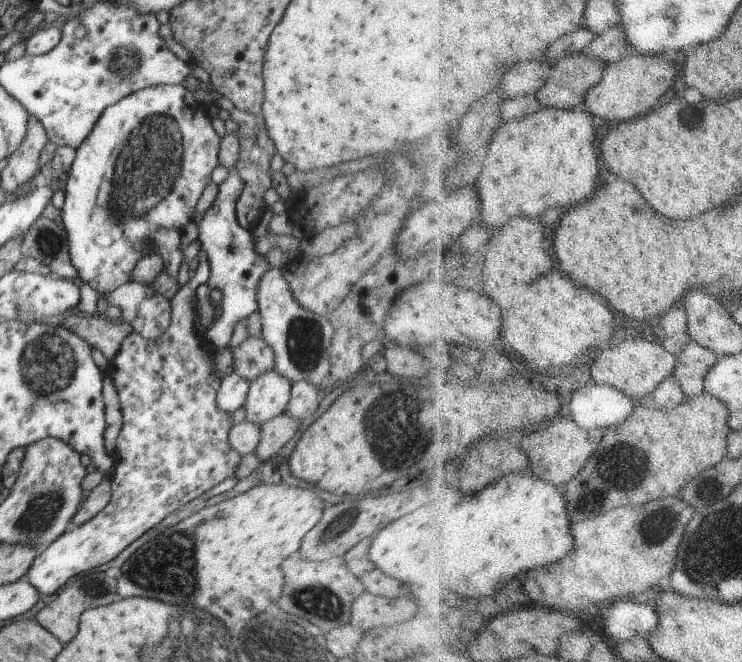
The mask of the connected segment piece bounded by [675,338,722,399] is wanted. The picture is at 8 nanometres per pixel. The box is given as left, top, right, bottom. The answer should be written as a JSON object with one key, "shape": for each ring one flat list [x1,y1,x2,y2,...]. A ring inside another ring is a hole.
{"shape":[[690,339,685,351,679,356,675,375,682,382,690,399,706,392,709,372,722,359,722,355,711,348,702,346,696,339]]}

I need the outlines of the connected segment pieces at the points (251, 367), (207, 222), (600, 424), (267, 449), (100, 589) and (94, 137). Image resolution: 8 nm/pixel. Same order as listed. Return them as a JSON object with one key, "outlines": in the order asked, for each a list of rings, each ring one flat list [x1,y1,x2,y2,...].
{"outlines":[[[249,336,230,351,233,354,234,372,249,382,275,368,274,349,262,336]],[[230,171,227,179,219,184,219,191,213,205,197,223,199,243,206,253,210,267,207,286,210,290,222,292,222,305,218,309,214,325,210,329,205,329,202,336,212,346,221,349,228,349,234,325,258,310,257,288,262,277,272,268,266,256,255,249,256,242,251,230,240,226,238,222,235,208,242,191,242,179,236,171]],[[591,381,575,389,571,414,589,431,609,429,626,422,637,407,635,400,617,386]],[[284,412,271,418,261,426,261,441,254,451,263,459,263,462,268,460,279,453,291,438,294,438,300,423,300,419]],[[94,570,94,572,82,574,82,576,76,578,74,582,66,584,66,588,58,593,56,598,52,598,51,602,47,603,46,606,38,612,36,620,56,638,59,638,62,644,66,646,66,644,76,636,81,614,86,609,116,602,118,596,116,578,114,578,114,576,106,576,106,572]],[[158,85,153,87,148,87,145,89,140,89,139,91,136,91,135,93,132,93,131,95,128,95,126,98,123,98,122,100,119,100,116,104,113,104,112,106,109,106,102,114,101,117,98,119,98,122,94,125,94,128,92,129,92,132,86,137,86,140,75,150,75,159,73,160,73,164,71,167,71,170,69,170,69,175,67,176,66,183,63,183,64,191,65,191,65,201,64,206,61,209,62,212,62,220,64,223,65,231,67,232,67,239,69,242,69,259,70,262,73,264,73,267,76,269,77,276,82,280,82,282,89,284,96,290,96,292,101,296,105,296,109,293,111,293,113,290,116,290,120,285,123,285,124,283,132,282,131,278,131,272,134,270,134,267,136,266,136,263,144,256,149,253,149,250,151,249,151,245,153,248,155,245,151,242,151,234,154,234,156,230,160,230,160,228,174,228,174,230,179,230,182,232,183,227,186,226,188,222,192,220,192,216,194,216,195,212,194,209,196,208,196,203,198,202,198,199,200,198,200,195,202,192,204,192,204,188,208,186,212,182,211,180,211,174,212,170,219,164,219,150,221,145,222,137,220,137,216,131,214,131,214,128,212,127,212,119,208,116,208,107,203,106,201,103,199,103,195,96,193,95,193,92,188,91,184,86,182,85]]]}

